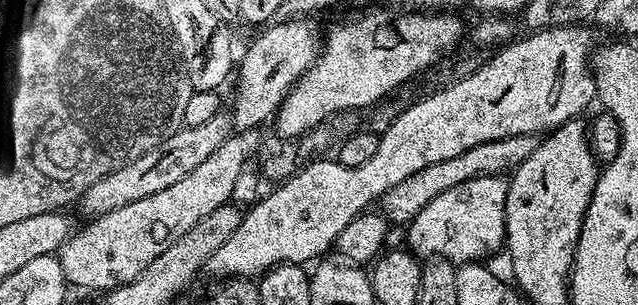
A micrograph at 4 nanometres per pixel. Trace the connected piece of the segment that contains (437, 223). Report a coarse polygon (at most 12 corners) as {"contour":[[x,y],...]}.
{"contour":[[507,177],[436,194],[409,251],[455,266],[506,243]]}

